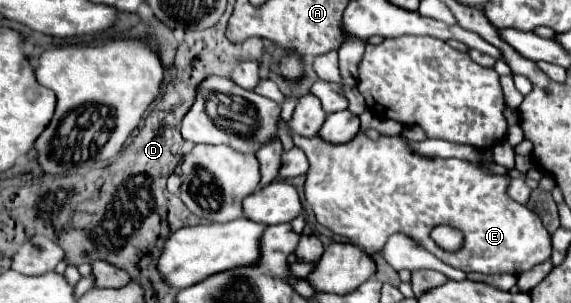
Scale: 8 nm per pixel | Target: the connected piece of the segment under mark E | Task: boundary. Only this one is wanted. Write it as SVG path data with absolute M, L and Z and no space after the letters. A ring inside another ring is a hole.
M289 127L289 137L293 145L303 149L309 159L309 173L307 173L307 187L305 199L313 207L317 221L333 231L335 235L345 237L349 243L371 251L381 253L387 239L393 233L403 233L417 241L423 249L433 253L445 263L469 273L511 273L521 275L523 271L543 263L551 257L551 235L543 227L541 219L527 209L525 205L513 201L507 195L507 187L511 177L509 175L489 175L481 167L461 161L461 159L441 159L441 157L425 157L411 149L409 141L403 135L385 137L381 135L377 141L369 139L367 135L359 133L349 143L333 145L323 141L319 135L307 139L293 133ZM437 225L451 225L465 233L465 245L457 253L447 253L429 237L431 229Z

